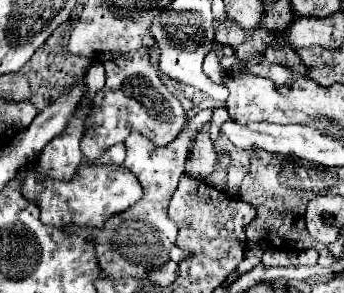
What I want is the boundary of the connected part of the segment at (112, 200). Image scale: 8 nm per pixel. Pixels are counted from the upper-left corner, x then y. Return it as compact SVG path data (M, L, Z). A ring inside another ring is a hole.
M81 163L77 175L73 181L63 183L63 181L37 181L35 175L29 175L23 185L23 195L31 201L35 201L41 209L41 223L43 225L53 225L53 227L63 227L65 223L73 225L89 225L101 229L105 221L119 213L129 209L139 197L141 197L141 185L125 167L121 165L89 165Z

